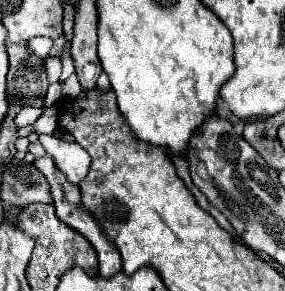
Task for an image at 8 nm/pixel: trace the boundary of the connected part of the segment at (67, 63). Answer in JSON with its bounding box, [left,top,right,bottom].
[61,44,75,83]

